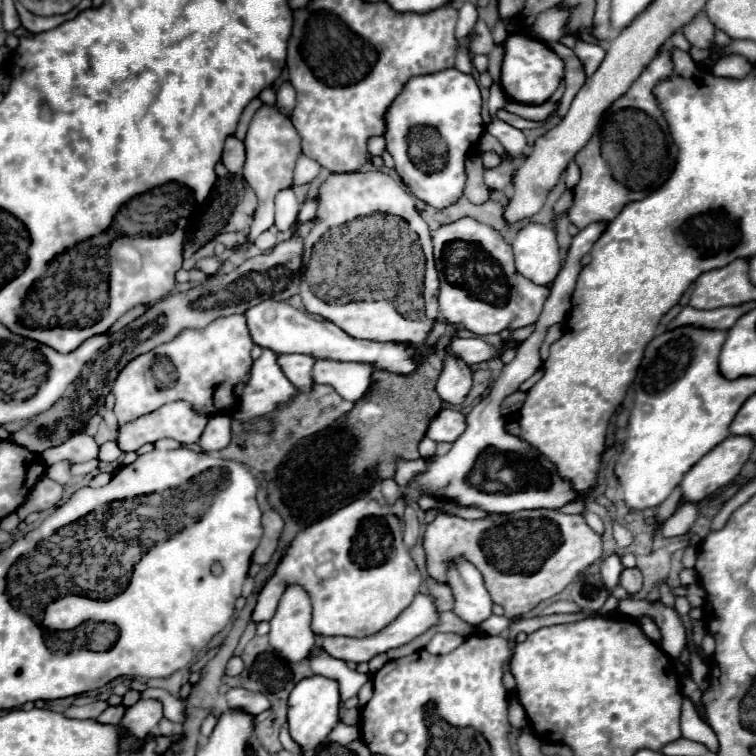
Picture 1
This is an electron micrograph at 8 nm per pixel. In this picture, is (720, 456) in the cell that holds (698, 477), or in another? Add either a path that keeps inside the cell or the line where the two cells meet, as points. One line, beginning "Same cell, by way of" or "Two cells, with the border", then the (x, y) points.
Same cell, by way of (709, 466)

